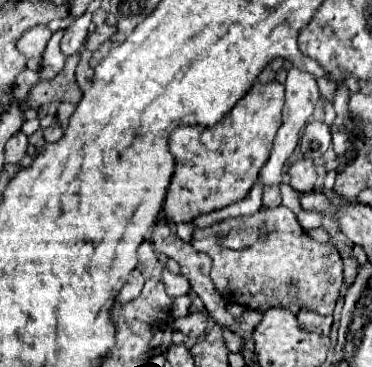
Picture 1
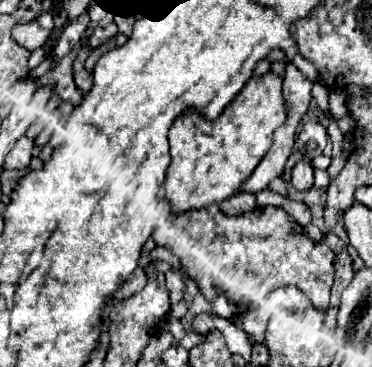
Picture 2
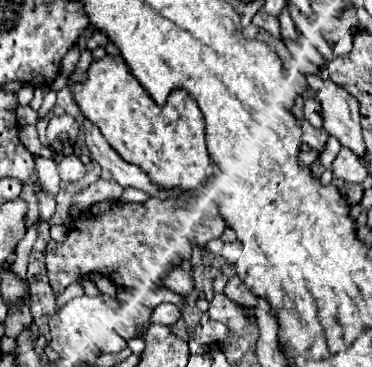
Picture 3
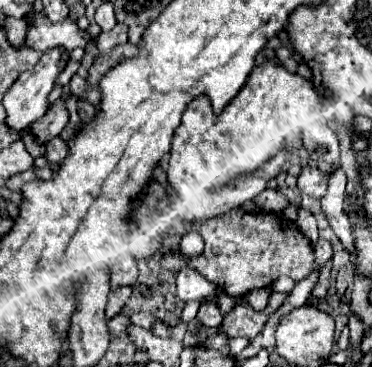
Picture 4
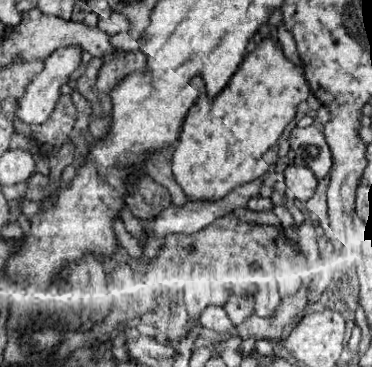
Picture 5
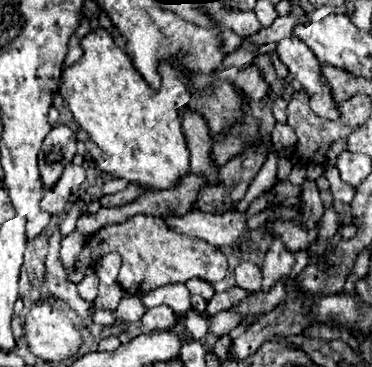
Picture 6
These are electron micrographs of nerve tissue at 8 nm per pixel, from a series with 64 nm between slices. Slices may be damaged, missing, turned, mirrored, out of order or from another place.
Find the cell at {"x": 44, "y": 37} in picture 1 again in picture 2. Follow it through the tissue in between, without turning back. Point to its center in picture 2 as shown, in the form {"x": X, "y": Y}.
{"x": 32, "y": 37}

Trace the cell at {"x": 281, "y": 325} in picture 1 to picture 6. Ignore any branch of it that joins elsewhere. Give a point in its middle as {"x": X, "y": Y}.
{"x": 50, "y": 336}

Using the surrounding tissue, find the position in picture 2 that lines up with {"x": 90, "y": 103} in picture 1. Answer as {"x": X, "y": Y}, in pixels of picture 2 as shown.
{"x": 87, "y": 101}

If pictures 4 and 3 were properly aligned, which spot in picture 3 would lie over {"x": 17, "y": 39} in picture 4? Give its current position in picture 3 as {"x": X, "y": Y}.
{"x": 344, "y": 49}

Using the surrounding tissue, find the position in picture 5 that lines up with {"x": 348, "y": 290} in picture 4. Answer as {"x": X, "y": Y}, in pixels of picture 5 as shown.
{"x": 356, "y": 297}

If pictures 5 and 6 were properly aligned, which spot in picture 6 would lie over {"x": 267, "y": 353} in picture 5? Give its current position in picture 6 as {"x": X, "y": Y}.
{"x": 107, "y": 354}

